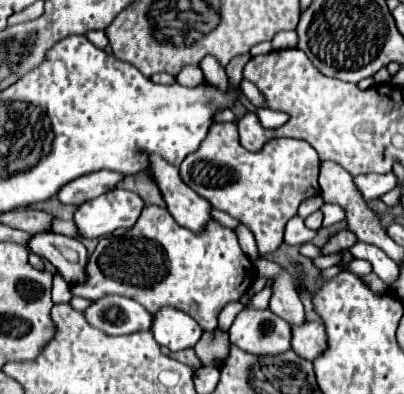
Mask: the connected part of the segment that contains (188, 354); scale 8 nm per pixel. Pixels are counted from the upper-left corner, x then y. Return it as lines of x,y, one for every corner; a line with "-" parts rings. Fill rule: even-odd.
163,349
163,353
167,353
169,357
181,361
181,363
185,363
185,365
189,365
193,371
197,371
197,369
201,367
201,361
199,361
199,357
195,355
193,349
183,349
183,351
177,351
177,353
173,353
173,351
169,351
169,349

